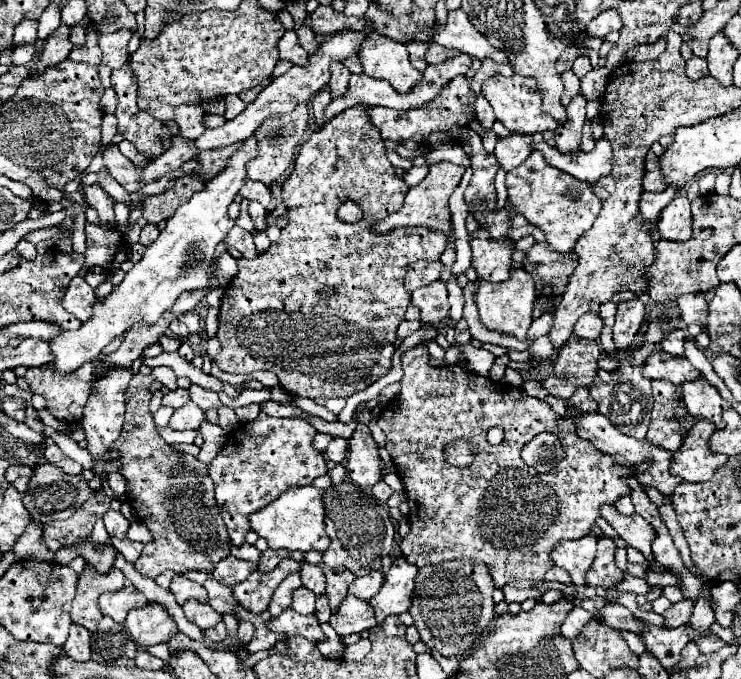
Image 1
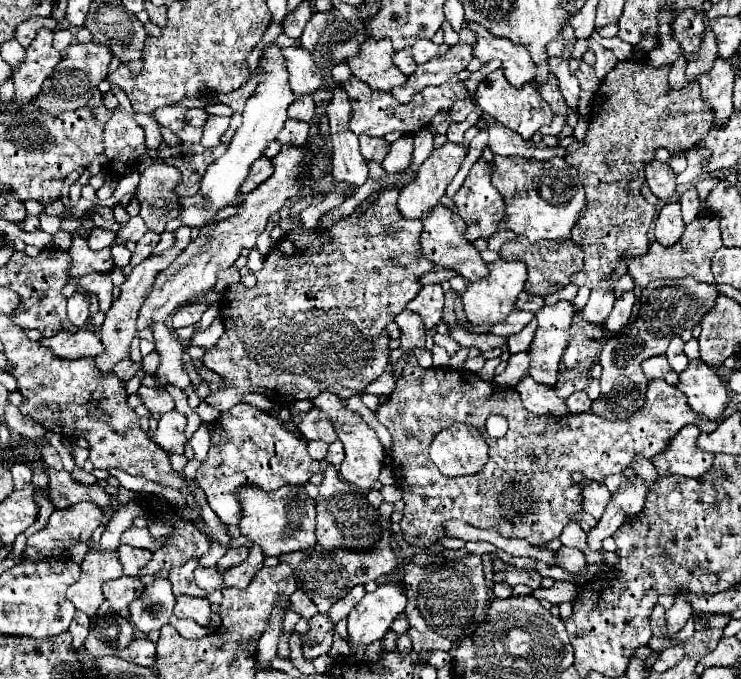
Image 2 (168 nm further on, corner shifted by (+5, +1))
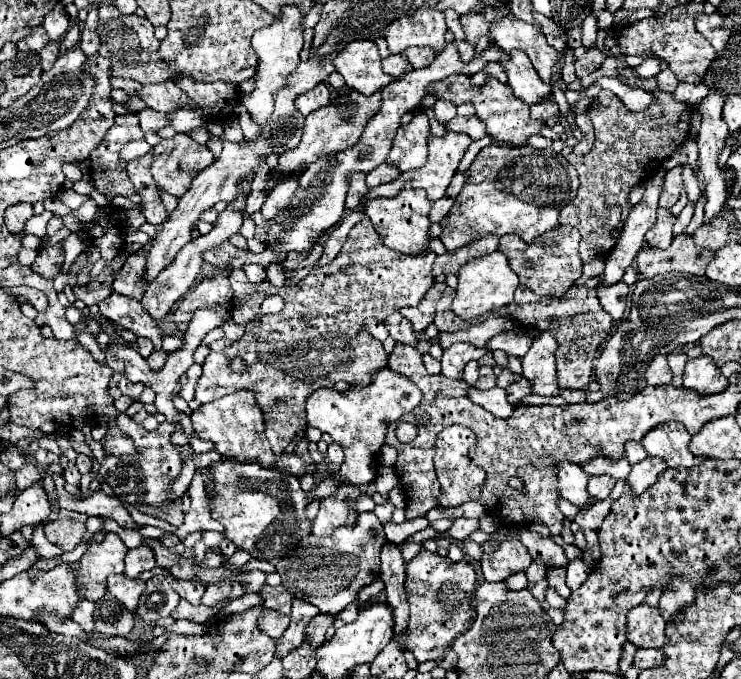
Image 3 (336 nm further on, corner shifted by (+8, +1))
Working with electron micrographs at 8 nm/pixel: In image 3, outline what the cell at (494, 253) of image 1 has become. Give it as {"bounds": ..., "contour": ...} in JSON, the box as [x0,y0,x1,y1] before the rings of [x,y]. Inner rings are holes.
{"bounds":[365,185,431,255],"contour":[[[405,185],[401,189],[401,193],[395,197],[389,197],[389,199],[377,197],[377,199],[365,201],[365,213],[373,221],[383,243],[389,249],[395,249],[401,253],[411,253],[411,255],[427,251],[427,243],[429,243],[427,229],[431,225],[429,217],[427,217],[429,209],[431,209],[429,197],[423,193],[423,189],[411,189],[411,185]]]}

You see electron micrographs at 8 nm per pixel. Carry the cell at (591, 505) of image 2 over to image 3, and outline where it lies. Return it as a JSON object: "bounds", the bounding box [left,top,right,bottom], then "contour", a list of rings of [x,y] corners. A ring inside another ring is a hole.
{"bounds":[557,461,589,507],"contour":[[[561,461],[557,465],[557,489],[559,495],[571,501],[573,505],[585,505],[589,507],[589,493],[587,493],[587,481],[589,477],[583,473],[579,465],[571,465],[567,461]]]}

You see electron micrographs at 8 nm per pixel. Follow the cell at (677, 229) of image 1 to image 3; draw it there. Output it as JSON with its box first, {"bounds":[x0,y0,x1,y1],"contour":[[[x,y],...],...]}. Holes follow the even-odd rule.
{"bounds":[645,207,675,249],"contour":[[[661,207],[657,211],[657,223],[651,227],[651,231],[645,237],[647,245],[657,247],[657,249],[667,249],[673,239],[673,233],[671,233],[673,223],[675,223],[675,217],[669,213],[669,209]]]}

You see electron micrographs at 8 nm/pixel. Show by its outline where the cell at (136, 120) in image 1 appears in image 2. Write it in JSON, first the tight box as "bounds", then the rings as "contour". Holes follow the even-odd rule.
{"bounds":[104,85,148,175],"contour":[[[112,85],[112,93],[118,99],[118,107],[112,111],[112,117],[104,127],[104,155],[110,159],[110,169],[126,175],[134,169],[136,159],[146,155],[148,149],[144,143],[144,129],[136,123],[126,93],[122,93],[118,85]]]}

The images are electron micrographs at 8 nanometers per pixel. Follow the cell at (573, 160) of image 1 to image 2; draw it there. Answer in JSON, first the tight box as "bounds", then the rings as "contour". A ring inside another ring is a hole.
{"bounds":[478,119,566,161],"contour":[[[480,119],[478,123],[480,129],[488,129],[490,133],[490,141],[488,147],[496,153],[496,155],[504,155],[504,157],[530,157],[530,159],[538,159],[538,161],[550,161],[552,157],[566,157],[566,149],[564,147],[546,147],[542,141],[534,143],[534,141],[524,141],[522,137],[518,137],[518,133],[506,129],[502,123],[494,123],[488,119]]]}

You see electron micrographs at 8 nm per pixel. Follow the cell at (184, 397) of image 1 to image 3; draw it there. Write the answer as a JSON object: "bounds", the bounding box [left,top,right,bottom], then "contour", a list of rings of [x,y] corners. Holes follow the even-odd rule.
{"bounds":[117,377,145,399],"contour":[[[121,377],[121,381],[117,383],[117,387],[121,389],[121,393],[134,399],[134,395],[139,395],[139,392],[142,392],[145,388],[145,385],[142,383],[129,383],[127,377]]]}

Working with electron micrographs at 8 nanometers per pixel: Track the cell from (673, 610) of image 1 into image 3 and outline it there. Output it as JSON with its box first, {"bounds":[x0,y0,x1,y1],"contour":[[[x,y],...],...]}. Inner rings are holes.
{"bounds":[627,603,665,649],"contour":[[[641,603],[627,613],[627,639],[643,649],[659,649],[665,643],[665,619],[657,607]]]}

